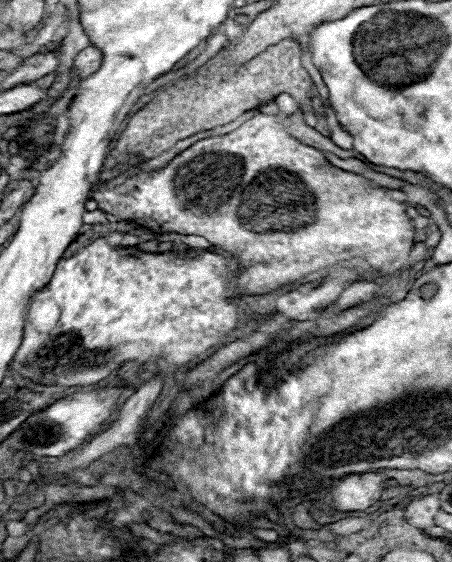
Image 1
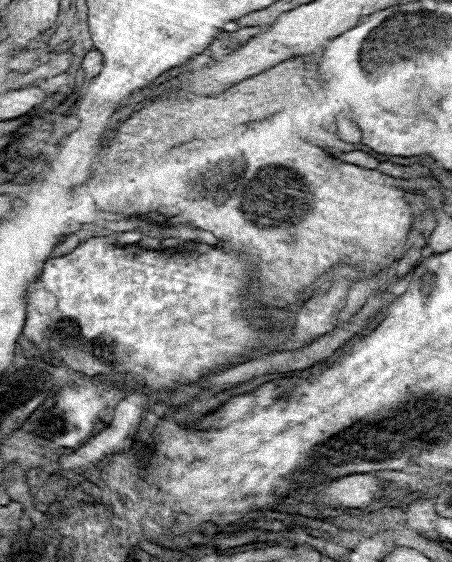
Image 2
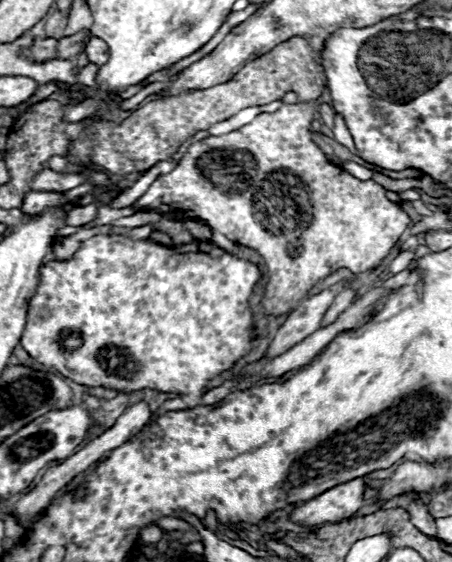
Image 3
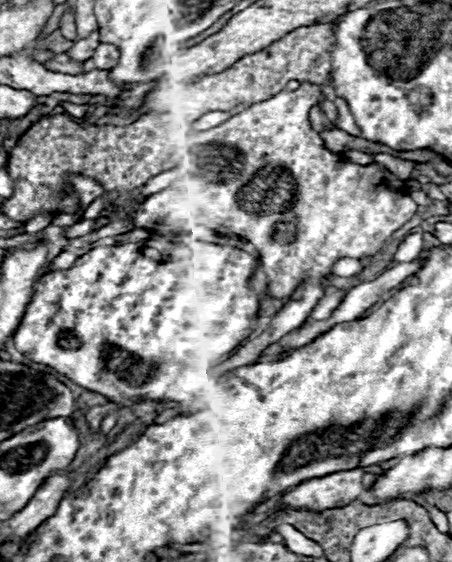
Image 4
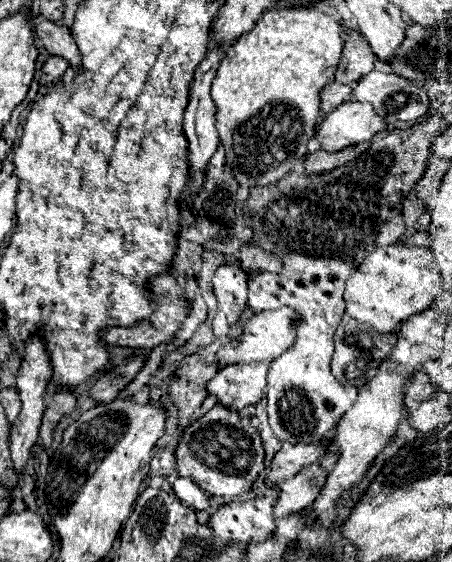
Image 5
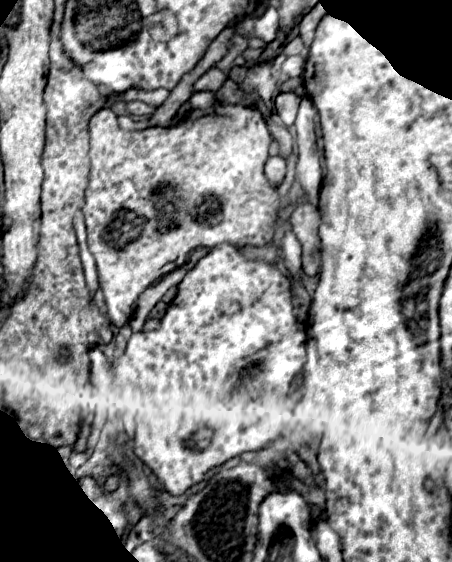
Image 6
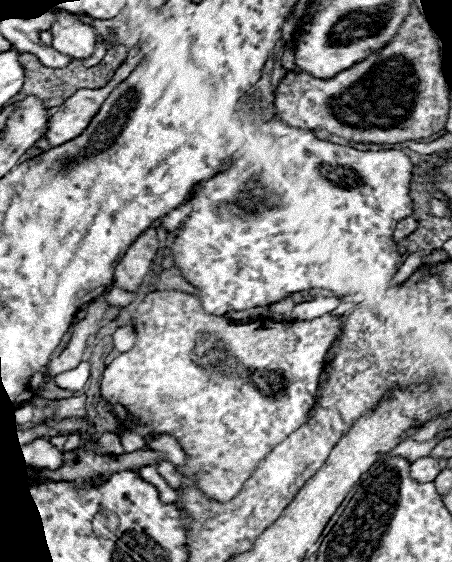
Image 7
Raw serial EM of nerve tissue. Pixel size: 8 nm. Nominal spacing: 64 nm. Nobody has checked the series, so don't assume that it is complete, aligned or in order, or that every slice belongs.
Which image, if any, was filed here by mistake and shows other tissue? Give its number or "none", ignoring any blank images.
5

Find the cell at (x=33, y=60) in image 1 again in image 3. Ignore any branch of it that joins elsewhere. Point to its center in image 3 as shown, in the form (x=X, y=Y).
(x=69, y=46)

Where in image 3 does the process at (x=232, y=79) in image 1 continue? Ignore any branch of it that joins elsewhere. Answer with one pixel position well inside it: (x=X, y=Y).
(x=148, y=139)

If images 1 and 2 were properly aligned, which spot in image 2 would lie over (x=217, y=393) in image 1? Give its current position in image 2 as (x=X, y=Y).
(x=212, y=414)

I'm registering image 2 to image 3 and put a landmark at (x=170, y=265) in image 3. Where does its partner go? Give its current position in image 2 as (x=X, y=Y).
(x=158, y=264)

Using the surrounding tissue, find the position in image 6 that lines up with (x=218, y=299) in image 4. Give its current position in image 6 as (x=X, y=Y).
(x=240, y=298)

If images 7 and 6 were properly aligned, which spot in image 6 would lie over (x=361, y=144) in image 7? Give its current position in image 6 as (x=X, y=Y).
(x=209, y=474)

